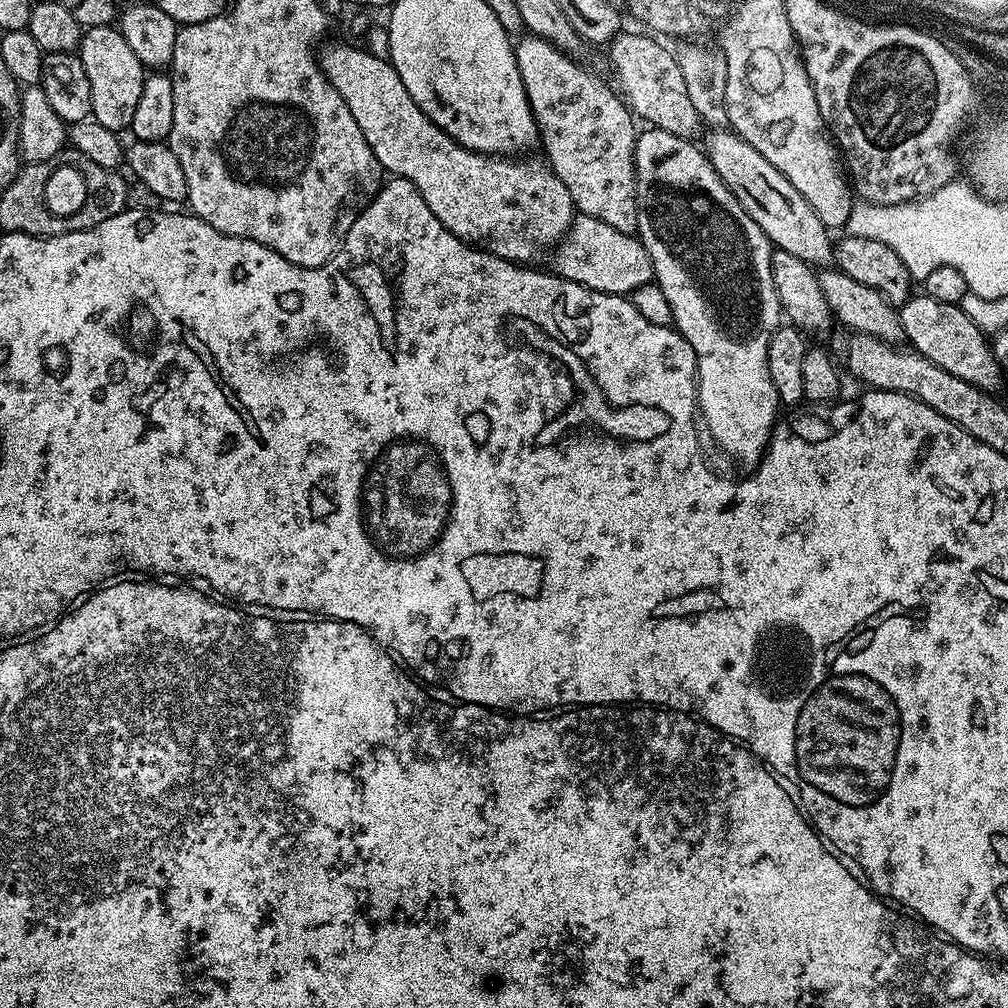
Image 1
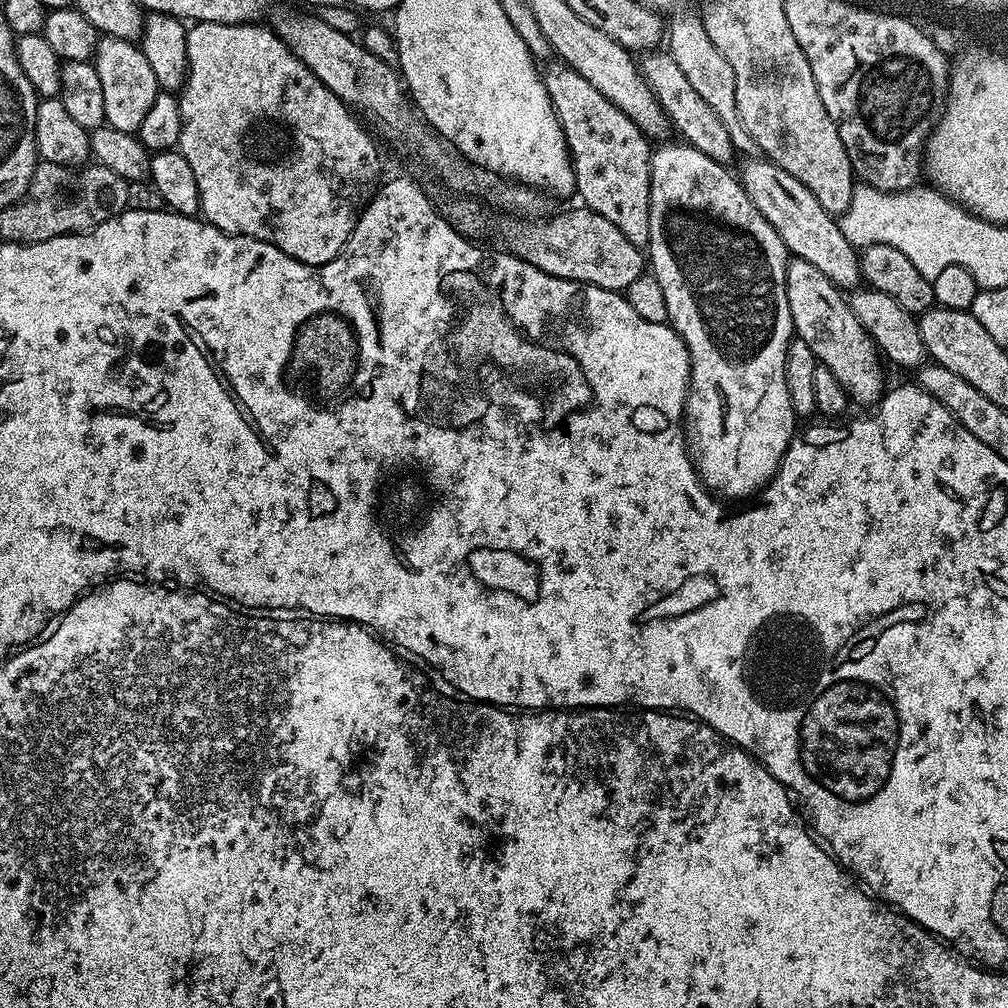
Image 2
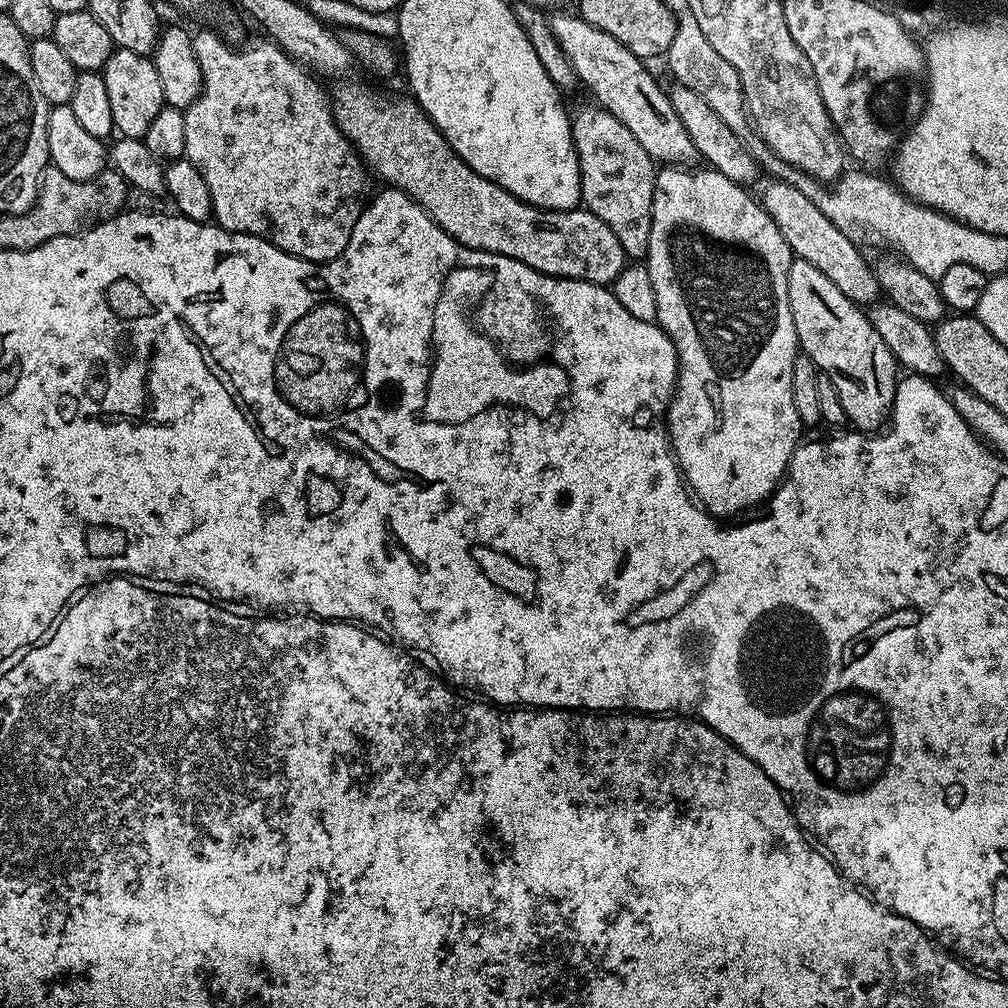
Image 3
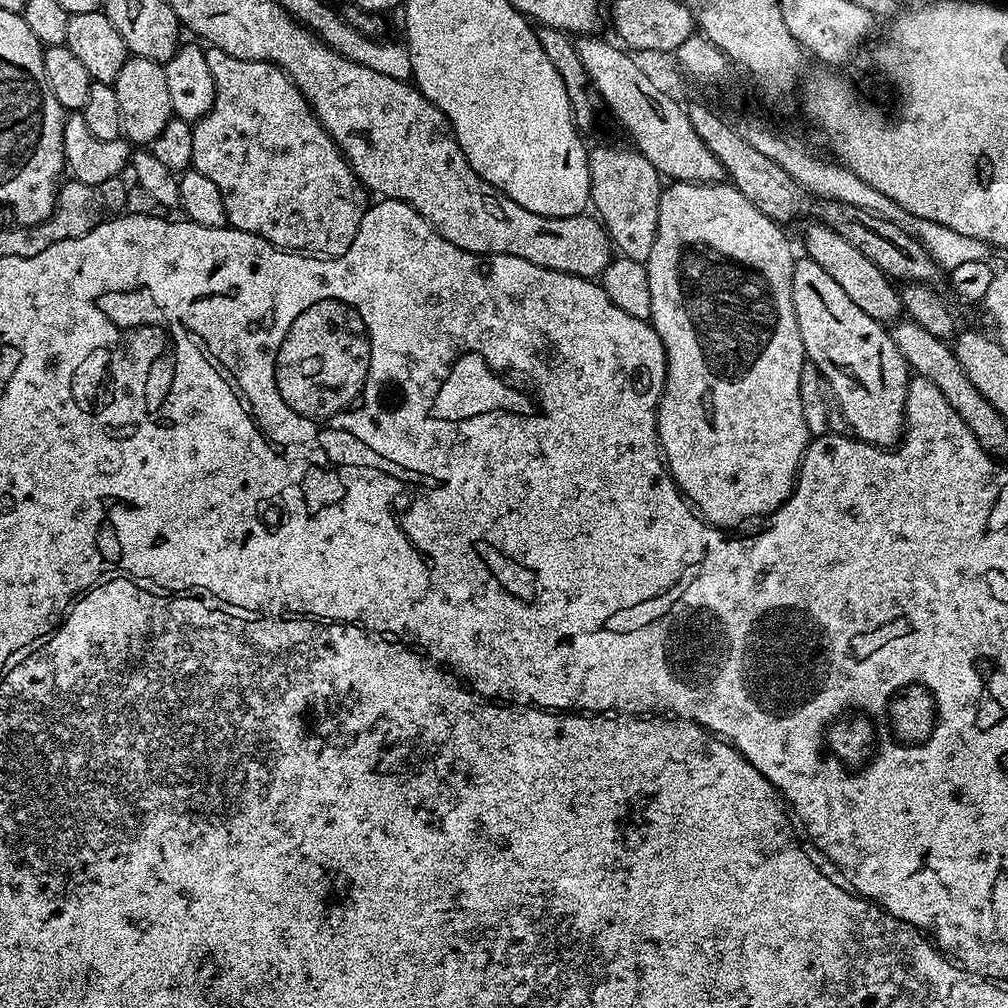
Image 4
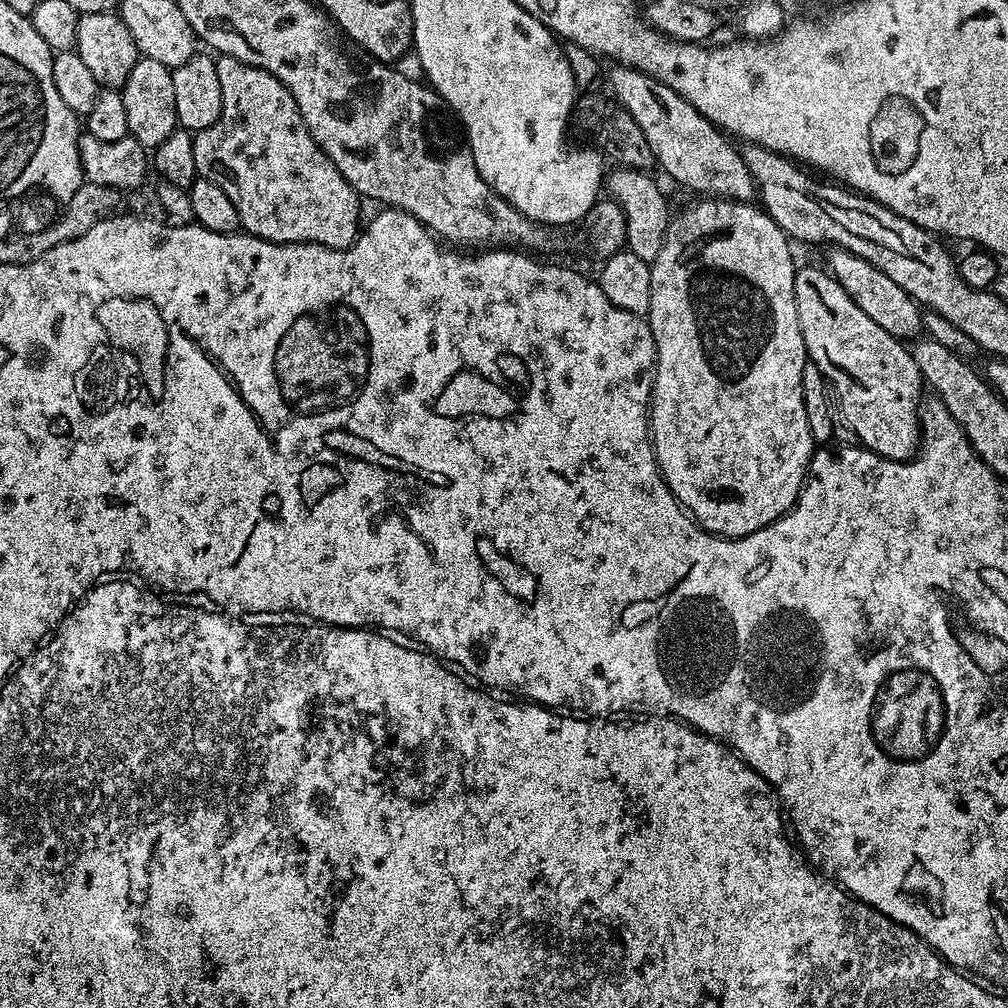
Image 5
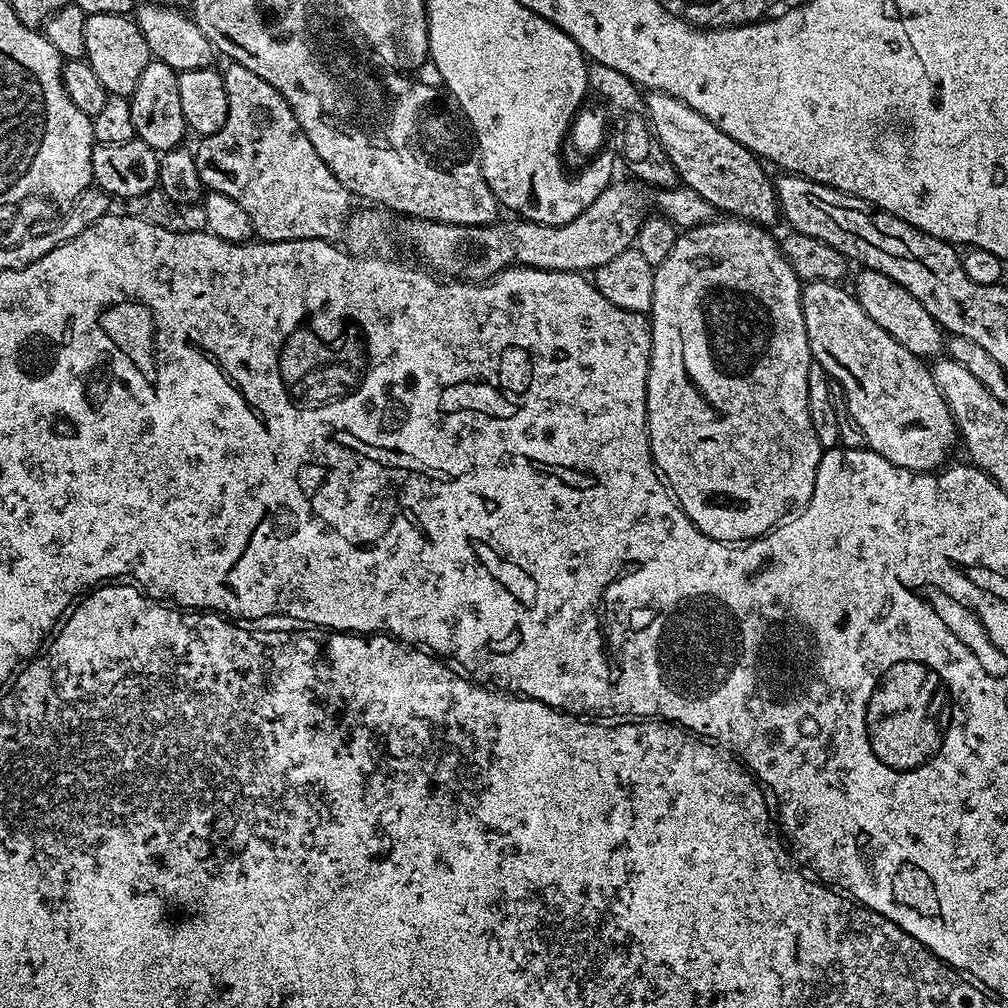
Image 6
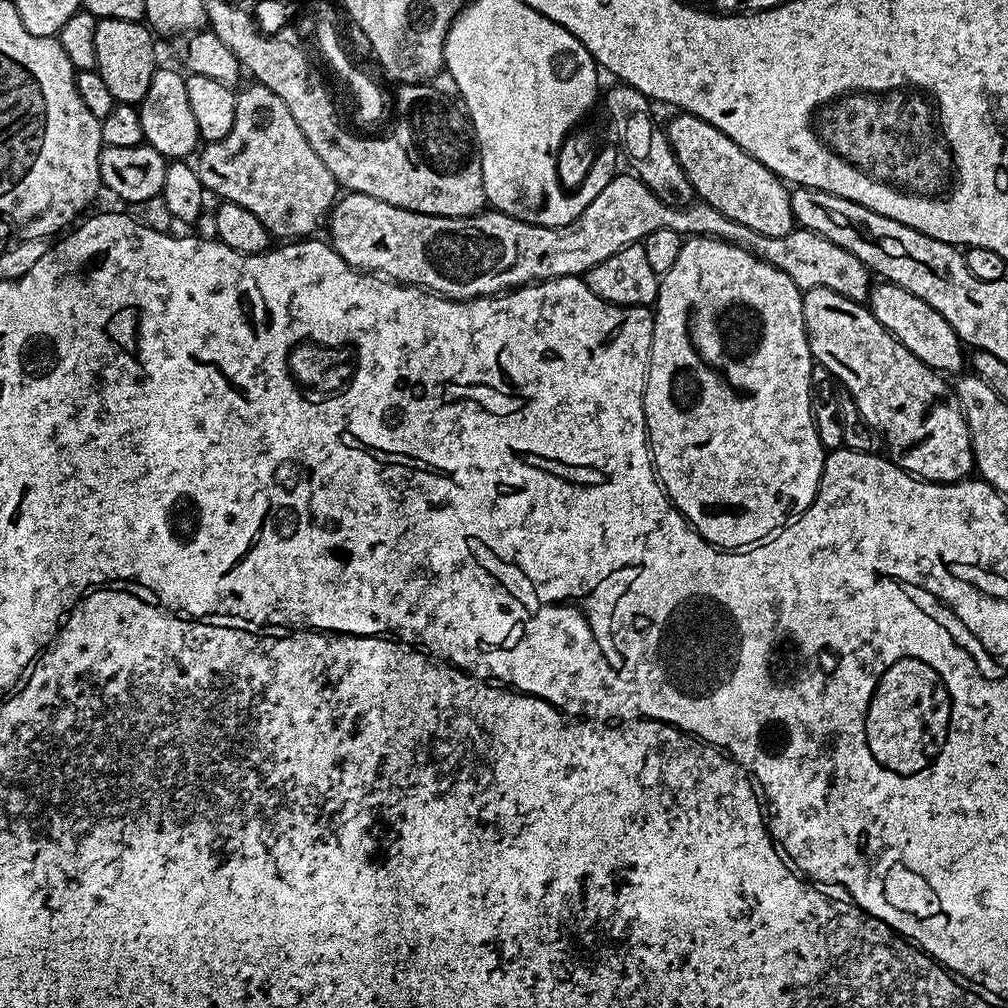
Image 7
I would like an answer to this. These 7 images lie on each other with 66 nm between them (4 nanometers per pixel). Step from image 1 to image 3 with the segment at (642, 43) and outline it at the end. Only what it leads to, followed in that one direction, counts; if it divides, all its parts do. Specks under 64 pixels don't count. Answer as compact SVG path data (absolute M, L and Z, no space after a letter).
M673 83L671 87L668 97L674 106L674 114L682 118L682 126L686 126L690 142L694 142L697 157L701 161L704 159L703 163L713 172L726 174L730 182L752 186L756 175L761 175L762 169L754 158L750 158L750 150L746 150L746 146L738 142L738 134L734 134L734 130L730 130L730 126L726 126L726 122L722 122L722 118L718 118L714 110L710 110L710 105L703 98L698 98L698 94L694 94L694 90L677 83Z

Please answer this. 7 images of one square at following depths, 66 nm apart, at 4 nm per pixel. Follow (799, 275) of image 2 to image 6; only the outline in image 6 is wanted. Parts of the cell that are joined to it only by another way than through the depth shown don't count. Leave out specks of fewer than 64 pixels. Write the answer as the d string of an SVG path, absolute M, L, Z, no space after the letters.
M814 280L805 283L801 287L800 301L802 302L802 314L806 322L806 334L810 342L813 361L822 365L828 372L829 377L838 385L839 391L840 388L844 391L844 396L842 396L843 403L848 405L854 422L858 422L858 426L864 435L865 445L871 451L876 452L882 458L886 458L886 462L890 462L894 466L905 468L911 472L930 472L939 469L949 459L947 456L952 452L952 443L957 443L958 433L954 418L946 406L946 398L942 398L942 390L938 390L938 386L934 382L931 367L921 357L916 356L910 350L906 350L906 346L902 346L894 338L890 338L890 334L886 334L886 330L882 330L882 326L878 326L878 322L874 322L874 318L870 318L866 314L866 310L862 310L862 306L856 301L855 295L849 289L847 292L846 289L840 287L844 286L830 280Z

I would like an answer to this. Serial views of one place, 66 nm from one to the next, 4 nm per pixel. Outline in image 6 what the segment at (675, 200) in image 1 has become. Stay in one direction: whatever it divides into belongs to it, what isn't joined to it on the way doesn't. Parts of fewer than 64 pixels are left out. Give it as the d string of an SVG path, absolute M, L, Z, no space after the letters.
M713 218L707 224L699 224L693 228L683 229L677 235L674 242L674 250L670 250L670 254L666 254L666 262L655 265L654 268L654 302L652 303L652 311L650 313L652 357L650 358L650 366L648 367L648 445L652 448L652 462L655 464L656 470L660 473L664 483L668 485L680 509L690 518L690 522L694 522L694 526L698 526L698 530L702 530L702 534L706 534L711 540L721 540L723 544L733 546L739 545L741 542L759 540L761 536L765 536L767 532L772 531L781 522L787 521L789 517L808 505L810 494L814 494L814 478L818 474L818 462L822 455L818 438L814 438L814 426L810 422L810 410L808 409L808 371L814 361L808 335L806 334L806 322L802 314L802 302L800 301L802 281L790 266L790 262L784 257L778 240L775 240L768 232L771 231L767 227L752 224L749 220Z

